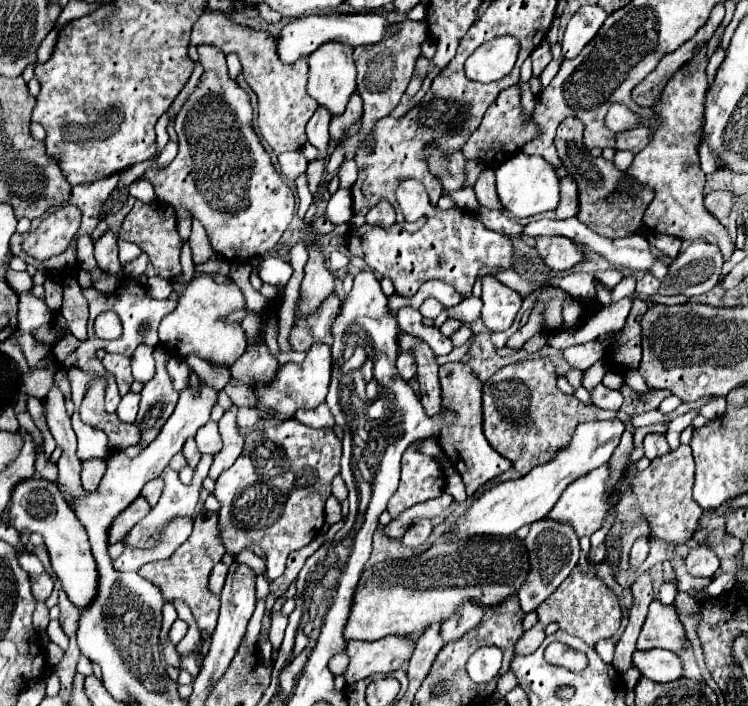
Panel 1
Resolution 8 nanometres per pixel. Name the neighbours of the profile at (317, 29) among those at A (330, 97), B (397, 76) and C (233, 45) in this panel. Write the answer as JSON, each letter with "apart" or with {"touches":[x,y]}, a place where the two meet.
{"A":{"touches":[331,40]},"B":{"touches":[372,44]},"C":{"touches":[281,59]}}

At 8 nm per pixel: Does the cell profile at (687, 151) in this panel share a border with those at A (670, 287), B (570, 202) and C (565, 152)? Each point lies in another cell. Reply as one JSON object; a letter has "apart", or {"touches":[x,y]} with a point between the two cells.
{"A":{"touches":[713,244]},"B":"apart","C":{"touches":[649,201]}}

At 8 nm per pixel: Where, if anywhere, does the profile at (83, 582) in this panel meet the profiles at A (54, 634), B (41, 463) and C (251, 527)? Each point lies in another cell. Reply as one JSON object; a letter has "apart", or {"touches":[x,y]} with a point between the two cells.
{"A":"apart","B":{"touches":[45,479]},"C":"apart"}

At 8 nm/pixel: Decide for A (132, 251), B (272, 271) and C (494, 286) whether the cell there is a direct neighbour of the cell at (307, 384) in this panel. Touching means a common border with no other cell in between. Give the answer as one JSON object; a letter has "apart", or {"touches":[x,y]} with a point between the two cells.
{"A":"apart","B":"apart","C":"apart"}

